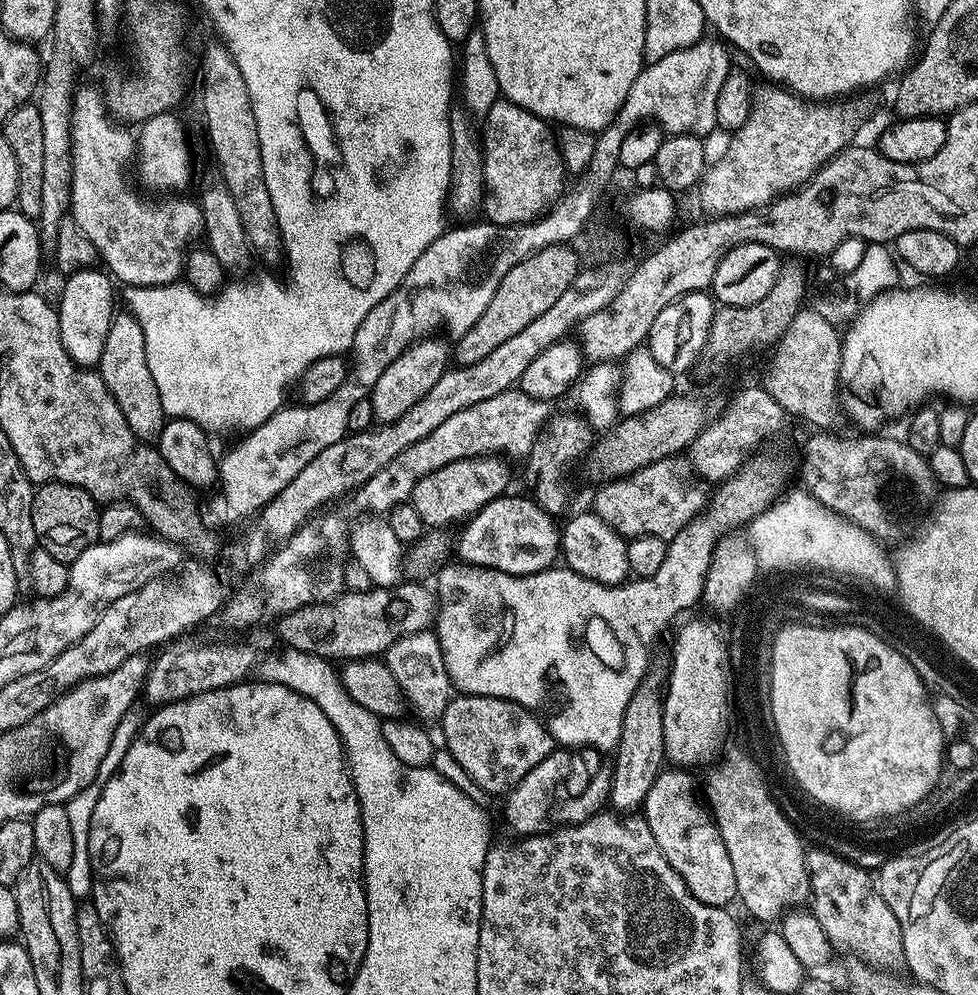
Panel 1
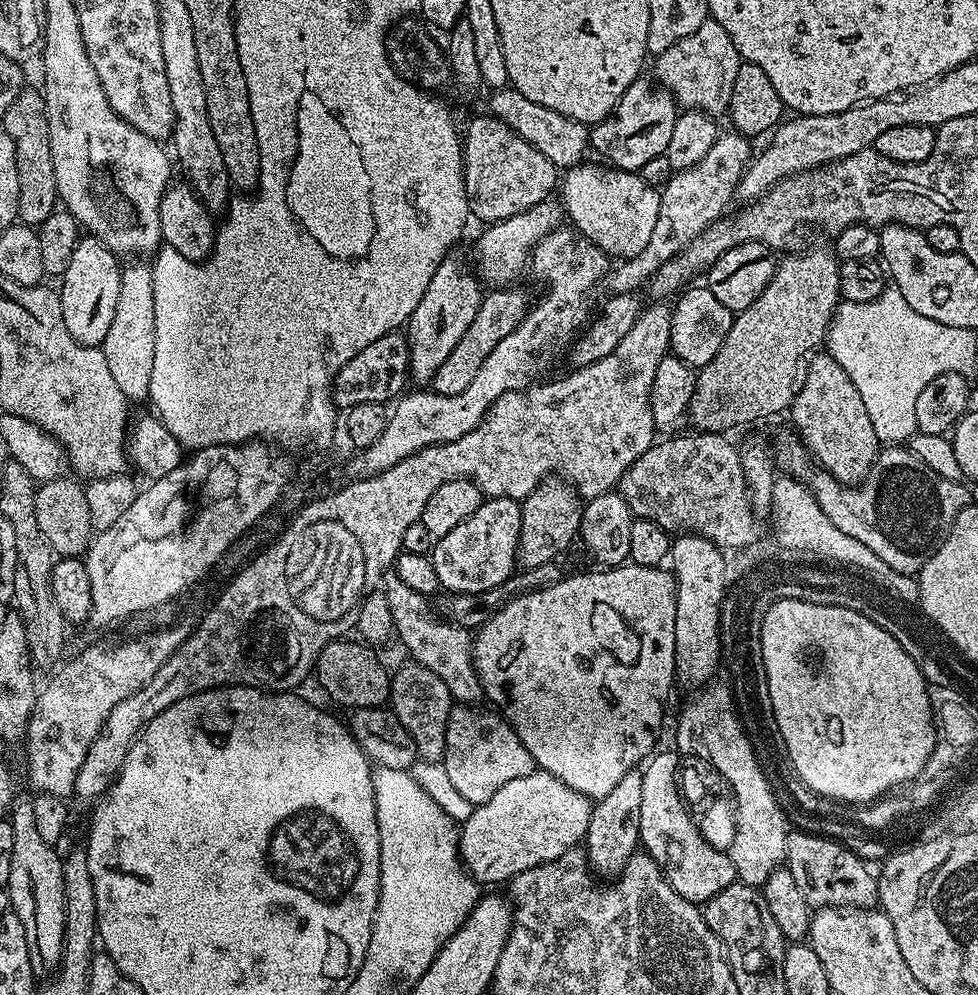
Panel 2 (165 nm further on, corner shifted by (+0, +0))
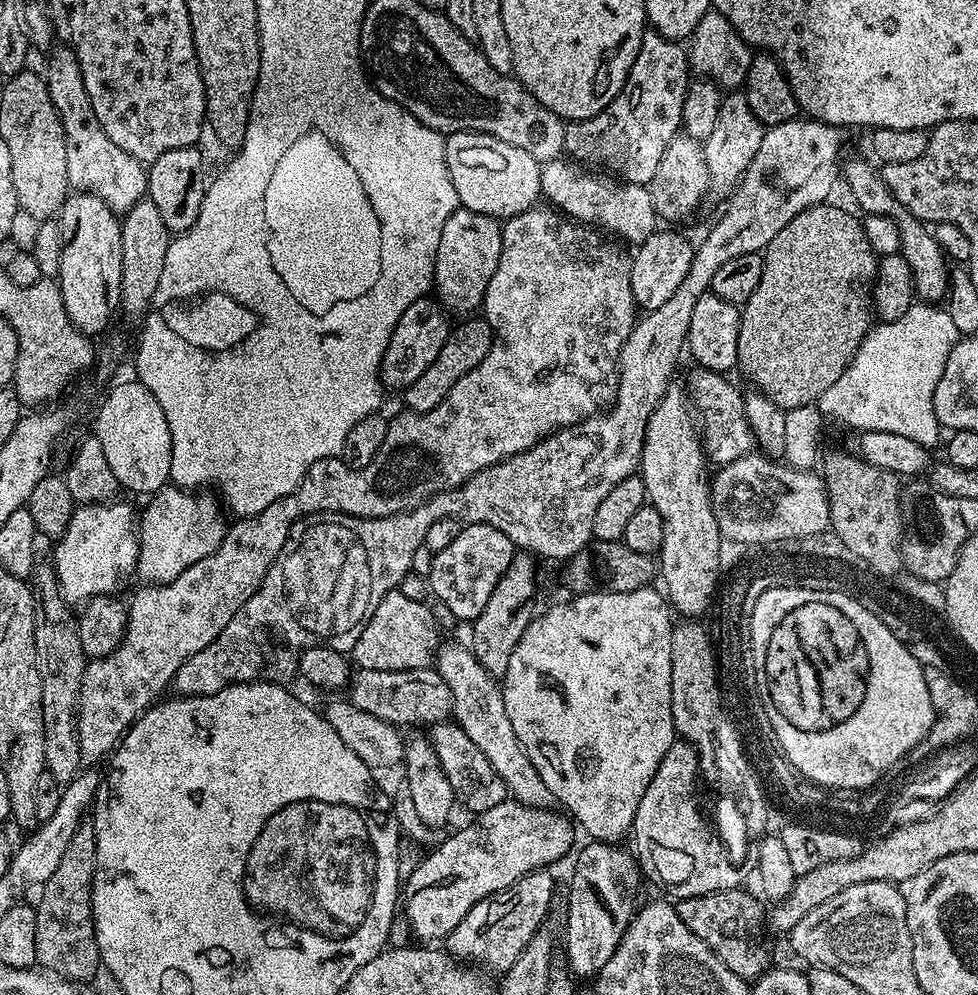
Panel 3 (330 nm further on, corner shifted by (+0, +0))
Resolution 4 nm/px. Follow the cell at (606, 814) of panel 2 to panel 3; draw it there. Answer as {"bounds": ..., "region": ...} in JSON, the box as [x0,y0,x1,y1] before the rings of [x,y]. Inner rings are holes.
{"bounds":[566,842,642,978],"region":[[[588,842],[580,853],[579,851],[575,853],[576,865],[572,868],[572,881],[568,884],[568,926],[566,928],[569,968],[567,971],[573,977],[595,978],[599,974],[602,966],[606,966],[606,962],[618,948],[622,934],[628,929],[628,923],[638,911],[636,891],[640,888],[642,873],[635,855],[629,849],[627,852],[626,849],[620,847],[624,846],[616,842]]]}

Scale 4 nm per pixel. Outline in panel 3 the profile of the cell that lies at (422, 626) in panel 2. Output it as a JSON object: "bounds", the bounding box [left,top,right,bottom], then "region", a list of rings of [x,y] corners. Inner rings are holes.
{"bounds":[434,643,552,808],"region":[[[443,643],[437,649],[434,667],[446,686],[450,686],[455,723],[466,730],[470,742],[474,742],[474,746],[478,746],[478,750],[486,754],[486,760],[502,778],[511,799],[518,800],[521,804],[533,804],[535,808],[552,808],[552,791],[548,789],[546,782],[542,782],[538,770],[534,770],[534,762],[530,762],[526,750],[514,734],[514,726],[510,726],[510,714],[506,714],[501,685],[478,662],[471,647],[465,643]]]}

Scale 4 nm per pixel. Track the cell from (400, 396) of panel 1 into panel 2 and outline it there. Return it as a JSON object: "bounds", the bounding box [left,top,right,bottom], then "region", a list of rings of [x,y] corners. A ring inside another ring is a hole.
{"bounds":[406,258,482,385],"region":[[[445,258],[434,270],[434,278],[430,278],[430,286],[418,302],[414,314],[410,317],[406,325],[406,335],[408,338],[408,371],[413,381],[417,380],[417,385],[427,385],[434,378],[438,366],[446,362],[450,350],[458,346],[462,334],[474,322],[474,314],[478,314],[478,306],[482,299],[481,281],[477,273],[472,272],[460,260]]]}

